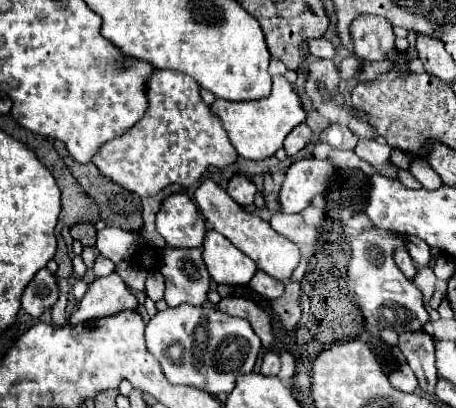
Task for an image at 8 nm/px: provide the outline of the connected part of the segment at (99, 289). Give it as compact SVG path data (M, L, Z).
M111 273L107 277L95 279L89 285L69 321L71 325L77 325L89 319L109 317L123 309L137 309L137 299L135 293L123 283L123 279L117 273Z

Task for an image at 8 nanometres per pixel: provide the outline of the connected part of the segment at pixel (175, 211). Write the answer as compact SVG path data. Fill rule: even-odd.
M175 193L163 201L157 213L157 231L169 247L193 249L203 245L205 221L189 195Z

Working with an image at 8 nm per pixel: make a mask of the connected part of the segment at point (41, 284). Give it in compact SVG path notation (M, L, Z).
M41 269L31 283L25 287L21 305L29 317L39 317L45 309L51 309L59 297L59 287L55 275L47 269Z

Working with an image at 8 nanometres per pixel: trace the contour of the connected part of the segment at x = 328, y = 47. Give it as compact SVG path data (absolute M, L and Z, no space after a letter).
M313 39L313 41L309 41L309 51L311 51L311 55L315 55L319 59L333 59L335 53L337 53L333 43L329 43L327 39Z

